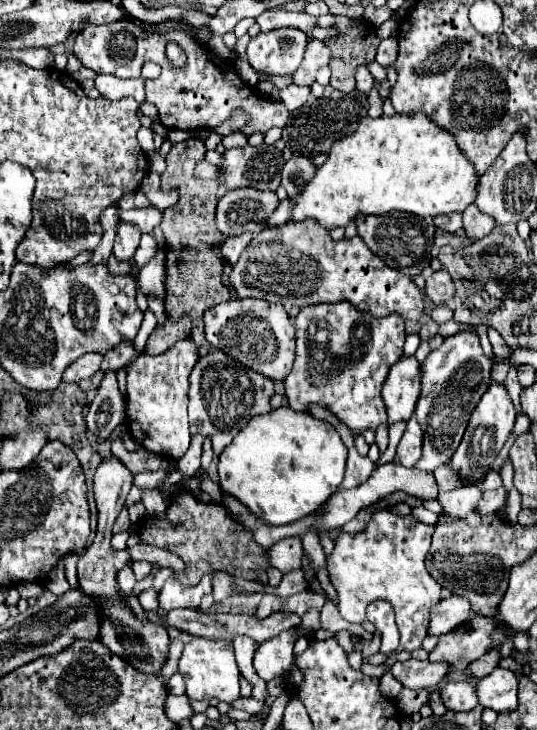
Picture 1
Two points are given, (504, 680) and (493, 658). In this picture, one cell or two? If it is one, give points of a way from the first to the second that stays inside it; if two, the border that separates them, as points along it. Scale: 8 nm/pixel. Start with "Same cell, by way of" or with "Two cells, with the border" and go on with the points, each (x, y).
Two cells, with the border (475, 686), (477, 686), (477, 684), (484, 677), (487, 677), (490, 673), (492, 673), (494, 669), (497, 669), (499, 667)

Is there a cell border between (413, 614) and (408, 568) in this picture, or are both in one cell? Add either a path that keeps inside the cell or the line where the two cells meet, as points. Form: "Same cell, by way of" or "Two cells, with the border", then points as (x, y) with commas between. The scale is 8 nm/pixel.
Same cell, by way of (414, 605)

